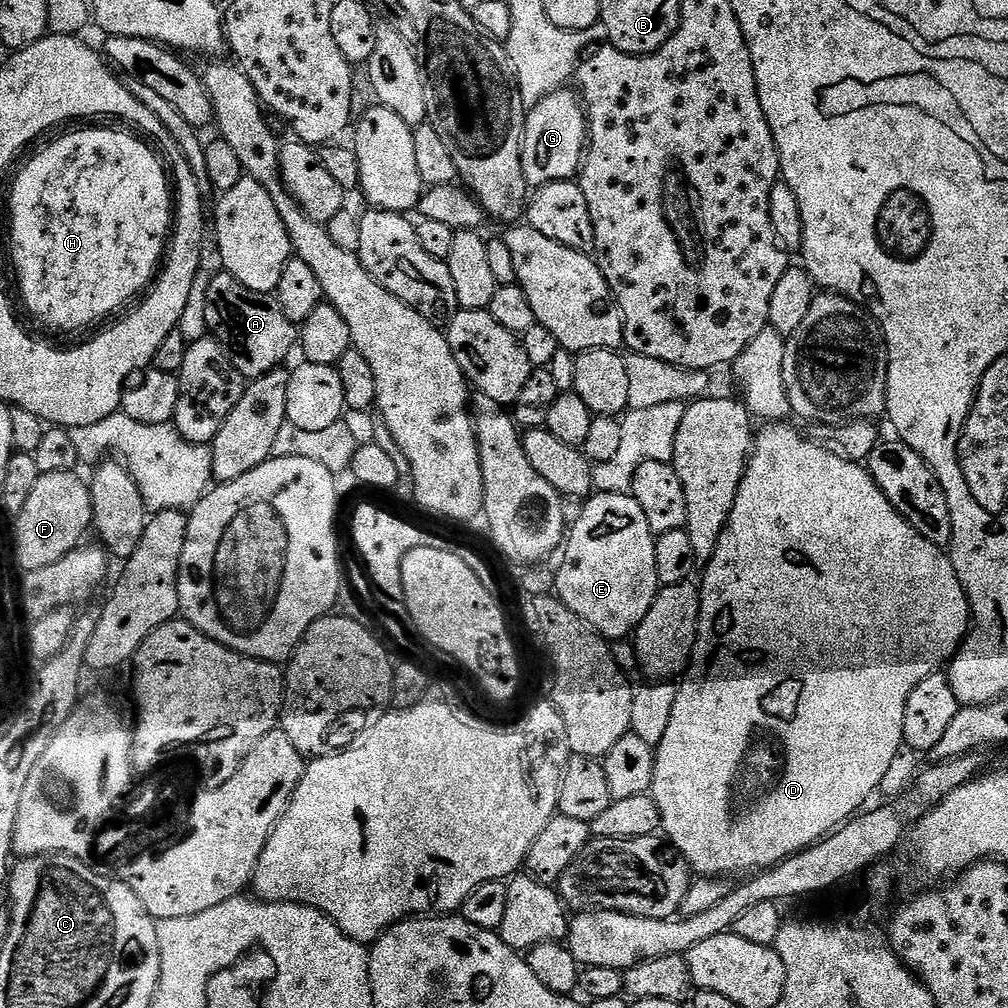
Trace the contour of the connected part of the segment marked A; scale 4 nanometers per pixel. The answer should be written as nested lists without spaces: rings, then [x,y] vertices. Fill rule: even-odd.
[[[223,270],[217,272],[217,276],[213,275],[209,279],[206,290],[206,322],[209,333],[228,351],[228,357],[232,359],[234,366],[243,376],[249,381],[257,380],[267,372],[273,372],[281,367],[285,363],[283,360],[291,354],[292,348],[294,352],[298,344],[297,325],[292,324],[290,318],[286,318],[286,314],[282,314],[282,306],[278,306],[275,295],[255,292],[242,286],[238,278],[229,276],[227,272]]]

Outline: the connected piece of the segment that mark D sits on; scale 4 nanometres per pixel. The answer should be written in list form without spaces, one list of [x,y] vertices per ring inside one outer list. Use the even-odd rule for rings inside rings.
[[[777,422],[777,423],[773,423],[773,424],[772,424],[772,425],[771,425],[771,426],[768,426],[768,427],[765,427],[765,428],[768,428],[768,429],[766,429],[766,430],[765,430],[765,432],[764,432],[764,433],[762,433],[762,434],[761,434],[761,436],[760,436],[760,433],[759,433],[759,435],[757,435],[757,436],[756,436],[756,437],[755,437],[755,440],[754,440],[754,443],[753,443],[753,445],[752,445],[752,455],[751,455],[751,456],[749,456],[749,458],[748,458],[748,465],[747,465],[747,466],[746,466],[746,470],[745,470],[745,471],[744,471],[744,477],[743,477],[743,478],[742,478],[742,482],[741,482],[741,483],[740,483],[740,485],[739,485],[739,486],[738,486],[738,494],[737,494],[737,495],[736,495],[736,497],[735,497],[735,498],[734,498],[734,510],[730,510],[730,518],[729,518],[729,519],[728,519],[728,521],[727,521],[727,522],[726,522],[726,526],[725,526],[725,527],[724,527],[724,529],[723,529],[723,530],[722,530],[722,538],[718,538],[718,550],[714,550],[714,554],[713,554],[713,555],[712,555],[712,557],[711,557],[711,558],[710,558],[710,562],[709,562],[709,563],[708,563],[708,564],[706,564],[706,565],[703,565],[703,568],[702,568],[702,572],[704,572],[704,581],[702,581],[702,582],[701,582],[701,581],[699,581],[699,584],[698,584],[698,587],[699,587],[699,589],[700,589],[700,621],[699,621],[699,622],[698,622],[698,626],[697,626],[697,627],[696,627],[696,645],[695,645],[695,646],[694,646],[694,650],[693,650],[693,651],[692,651],[692,660],[691,660],[691,662],[689,662],[689,663],[688,663],[688,666],[687,666],[687,669],[686,669],[686,671],[685,671],[685,672],[684,672],[684,673],[683,673],[683,676],[682,676],[682,679],[681,679],[681,680],[680,680],[680,681],[679,681],[679,684],[678,684],[678,687],[677,687],[677,689],[676,689],[676,693],[677,693],[677,694],[678,694],[678,702],[674,702],[674,710],[673,710],[673,712],[671,712],[671,713],[670,713],[670,727],[668,727],[668,728],[667,728],[667,729],[666,729],[666,734],[665,734],[665,735],[664,735],[664,736],[663,736],[663,738],[662,738],[662,742],[661,742],[661,743],[660,743],[660,745],[659,745],[659,746],[658,746],[658,747],[657,747],[657,748],[656,748],[656,749],[654,749],[654,751],[655,751],[655,753],[656,753],[656,761],[655,761],[655,762],[654,762],[654,778],[653,778],[653,779],[652,779],[652,787],[651,787],[651,789],[650,789],[650,795],[651,795],[651,796],[652,796],[652,797],[653,797],[653,798],[654,798],[654,802],[655,802],[655,803],[656,803],[656,805],[657,805],[657,806],[658,806],[658,810],[659,810],[659,811],[660,811],[660,823],[661,823],[661,825],[662,825],[662,832],[663,832],[663,835],[664,835],[664,836],[665,836],[665,837],[667,837],[667,839],[668,839],[668,840],[669,840],[669,841],[670,841],[670,844],[671,844],[671,840],[670,840],[670,839],[672,839],[672,844],[671,844],[671,847],[672,847],[672,848],[673,848],[673,849],[675,849],[675,851],[677,851],[677,852],[679,852],[679,853],[680,853],[680,855],[681,855],[681,856],[683,856],[683,858],[684,858],[684,861],[686,861],[686,862],[687,862],[687,864],[688,864],[688,867],[689,867],[689,868],[691,868],[691,869],[692,869],[692,871],[693,871],[693,873],[695,873],[695,875],[696,875],[696,876],[697,876],[697,877],[702,877],[702,876],[710,876],[710,877],[713,877],[713,878],[733,878],[733,877],[732,877],[732,876],[736,876],[736,875],[738,875],[738,874],[739,874],[739,872],[748,872],[748,873],[744,873],[744,874],[755,874],[755,873],[757,873],[757,872],[759,872],[759,871],[761,871],[761,870],[765,870],[765,869],[767,869],[767,868],[772,868],[772,867],[774,867],[774,865],[776,865],[776,864],[780,864],[780,863],[782,863],[782,862],[783,862],[783,861],[784,861],[784,860],[785,860],[785,859],[786,859],[786,858],[790,858],[790,857],[791,857],[791,856],[793,856],[793,855],[794,855],[794,854],[798,854],[798,853],[799,853],[799,852],[801,852],[801,851],[802,851],[802,850],[806,850],[806,849],[807,849],[807,848],[808,848],[808,847],[809,847],[809,846],[811,846],[811,844],[817,844],[817,842],[818,842],[818,841],[820,841],[820,840],[822,840],[822,839],[824,839],[824,837],[825,837],[825,836],[829,836],[829,835],[830,835],[830,833],[831,833],[831,832],[835,832],[835,831],[836,831],[836,829],[837,829],[837,828],[839,828],[839,827],[840,827],[840,825],[841,825],[841,824],[847,824],[847,823],[848,823],[848,821],[849,821],[849,820],[851,820],[851,819],[852,819],[852,817],[853,817],[853,816],[855,816],[855,815],[857,815],[857,813],[859,813],[859,812],[860,812],[860,811],[861,811],[861,809],[863,809],[863,808],[864,808],[864,807],[865,807],[865,805],[867,805],[867,804],[864,804],[864,803],[866,803],[866,802],[867,802],[867,800],[868,800],[868,799],[870,799],[870,798],[871,798],[871,796],[872,796],[872,795],[874,795],[874,794],[875,794],[875,795],[877,795],[877,792],[878,792],[878,789],[879,789],[879,787],[880,787],[880,783],[881,783],[881,782],[882,782],[882,778],[886,778],[886,770],[890,770],[890,762],[894,762],[894,754],[898,754],[898,753],[899,753],[899,752],[900,752],[900,750],[901,750],[901,748],[903,748],[903,747],[905,747],[905,742],[904,742],[904,719],[905,719],[905,718],[906,718],[906,702],[907,702],[907,701],[908,701],[908,699],[909,699],[909,698],[910,698],[910,694],[911,694],[911,693],[912,693],[912,691],[913,691],[913,690],[914,690],[914,686],[918,686],[918,682],[922,682],[922,678],[926,678],[926,677],[927,677],[927,676],[928,676],[928,675],[929,675],[929,674],[930,674],[930,673],[932,673],[932,672],[939,672],[939,671],[941,671],[941,669],[943,669],[943,668],[944,668],[944,667],[945,667],[945,665],[947,665],[947,664],[948,664],[948,663],[949,663],[949,661],[951,661],[951,659],[952,659],[952,657],[953,657],[953,656],[955,656],[955,655],[956,655],[956,653],[957,653],[957,652],[959,652],[959,651],[960,651],[960,646],[961,646],[961,644],[963,644],[963,643],[964,643],[964,641],[965,641],[965,639],[966,639],[966,637],[967,637],[967,635],[968,635],[968,633],[969,633],[969,631],[970,631],[970,609],[969,609],[969,607],[968,607],[968,599],[967,599],[967,598],[966,598],[966,594],[965,594],[965,593],[964,593],[964,591],[963,591],[963,590],[962,590],[962,582],[958,582],[958,574],[957,574],[957,573],[956,573],[956,571],[955,571],[955,570],[954,570],[954,566],[953,566],[953,565],[952,565],[952,557],[951,557],[951,555],[949,555],[949,553],[948,553],[948,552],[947,552],[947,551],[945,551],[945,549],[944,549],[944,548],[943,548],[943,547],[941,547],[941,545],[939,545],[939,544],[935,544],[935,543],[934,543],[934,542],[930,542],[930,541],[929,541],[929,540],[927,540],[927,539],[926,539],[926,538],[922,538],[922,534],[918,534],[918,530],[914,530],[914,526],[910,526],[910,522],[906,522],[906,518],[902,518],[902,514],[898,514],[898,510],[894,510],[894,506],[890,506],[890,498],[886,498],[886,494],[882,494],[882,490],[881,490],[881,489],[880,489],[880,487],[878,487],[878,486],[877,486],[877,484],[876,484],[876,483],[875,483],[875,482],[874,482],[874,478],[873,478],[873,477],[872,477],[872,475],[871,475],[871,474],[869,474],[869,473],[868,473],[868,469],[867,469],[867,467],[865,467],[865,465],[864,465],[864,464],[863,464],[863,463],[860,463],[860,462],[857,462],[857,461],[855,461],[855,460],[845,460],[845,459],[844,459],[844,457],[842,457],[842,456],[836,456],[836,455],[835,455],[835,454],[834,454],[834,453],[833,453],[833,452],[828,452],[828,451],[827,451],[827,450],[825,450],[825,448],[822,448],[822,447],[820,447],[820,445],[819,445],[819,444],[816,444],[816,443],[815,443],[815,442],[814,442],[814,441],[812,441],[812,440],[810,440],[810,439],[808,439],[808,437],[807,437],[807,435],[805,435],[805,433],[804,433],[804,432],[803,432],[803,431],[801,431],[801,432],[799,432],[799,430],[798,430],[798,429],[796,429],[796,428],[791,428],[791,426],[790,426],[790,425],[791,425],[791,423],[788,423],[788,422]]]

